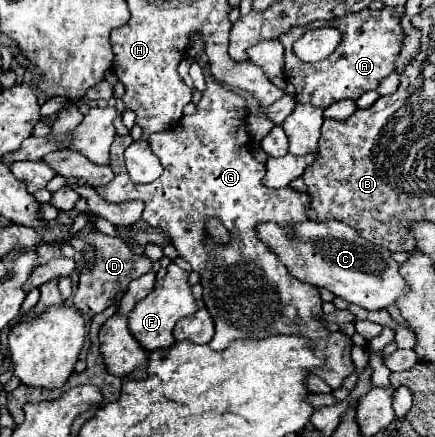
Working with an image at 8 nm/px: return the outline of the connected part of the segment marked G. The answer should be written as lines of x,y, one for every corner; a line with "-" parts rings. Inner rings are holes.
204,71
204,75
208,87
196,105
196,113
182,117
182,121
168,131
150,135
152,151
160,157
164,173
148,185
132,183
124,165
124,149
128,143
116,139
110,147
114,181
96,191
108,201
142,199
146,205
142,219
152,227
164,229
180,257
200,273
200,283
204,287
202,299
216,325
216,333
208,343
212,349
222,351
236,339
302,335
324,361
314,373
332,389
338,389
344,379
356,371
350,359
350,337
342,331
328,331
324,327
318,287
294,279
286,265
256,237
256,227
262,221
276,221
282,227
306,221
308,195
292,187
270,189
262,185
266,167
258,163
248,149
246,101
220,87
208,71
-
208,217
218,217
226,229
230,229
232,241
228,245
216,245
214,249
202,245
204,221

